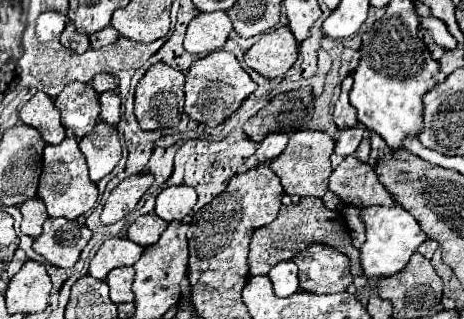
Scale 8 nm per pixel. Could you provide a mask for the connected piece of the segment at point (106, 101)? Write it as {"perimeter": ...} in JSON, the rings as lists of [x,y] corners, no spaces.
{"perimeter":[[[104,92],[100,94],[100,120],[108,122],[110,126],[116,126],[120,120],[120,96],[116,92]]]}

